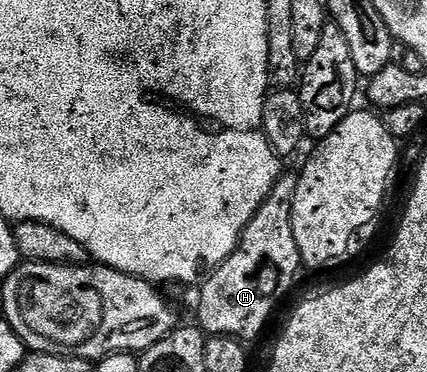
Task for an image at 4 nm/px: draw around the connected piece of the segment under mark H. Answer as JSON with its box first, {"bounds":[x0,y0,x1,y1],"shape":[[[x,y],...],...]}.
{"bounds":[198,175,302,336],"shape":[[[281,175],[266,202],[262,202],[254,218],[244,227],[236,249],[203,281],[198,324],[208,336],[258,335],[267,326],[280,296],[291,290],[296,275],[302,272],[292,225],[295,189],[296,176]]]}

